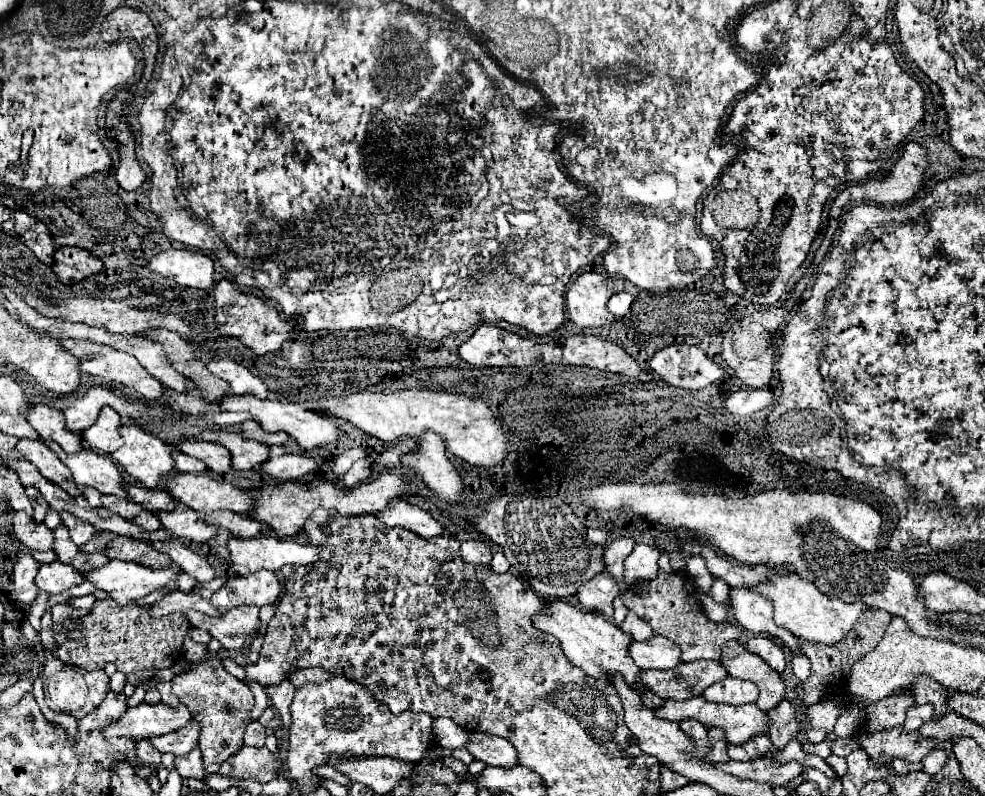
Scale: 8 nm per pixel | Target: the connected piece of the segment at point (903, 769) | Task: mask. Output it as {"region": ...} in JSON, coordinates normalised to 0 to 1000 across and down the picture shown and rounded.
{"region":[[[905,954],[905,964],[909,966],[909,971],[921,974],[925,969],[933,969],[935,966],[935,959],[924,959],[919,956],[919,954]]]}

